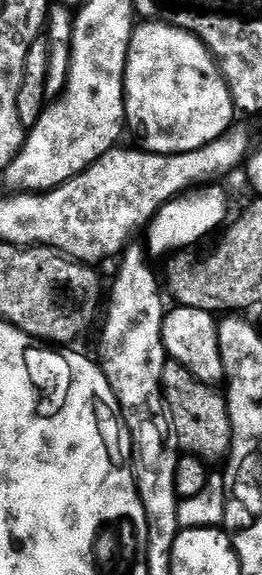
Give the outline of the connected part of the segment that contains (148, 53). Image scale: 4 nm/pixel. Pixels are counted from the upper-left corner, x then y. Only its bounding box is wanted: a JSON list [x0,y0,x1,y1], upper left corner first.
[126,20,236,154]

